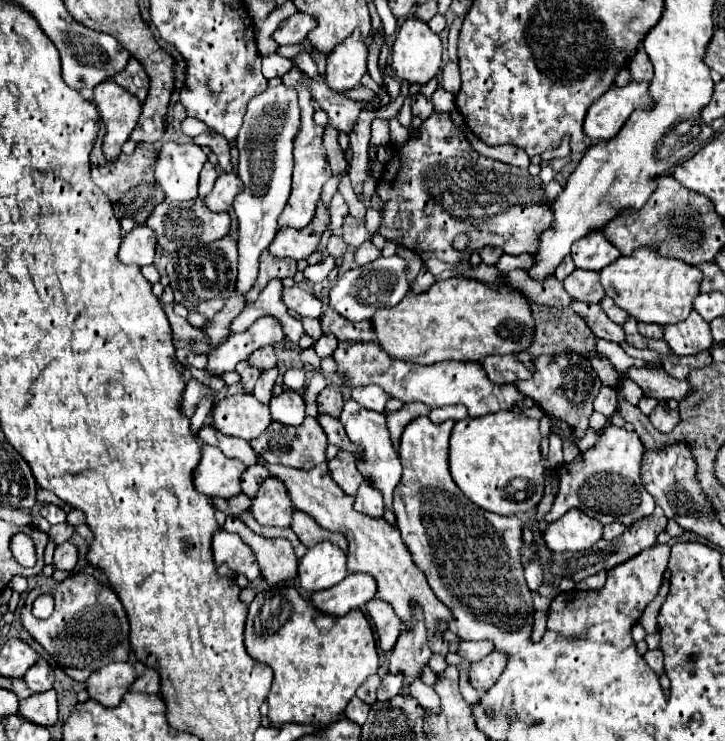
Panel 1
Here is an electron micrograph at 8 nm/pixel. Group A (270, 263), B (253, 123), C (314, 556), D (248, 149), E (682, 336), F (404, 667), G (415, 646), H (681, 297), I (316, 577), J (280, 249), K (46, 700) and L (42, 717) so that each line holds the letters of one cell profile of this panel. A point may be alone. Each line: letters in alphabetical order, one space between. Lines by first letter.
A
B D
C I
E
F G
H
J
K L

